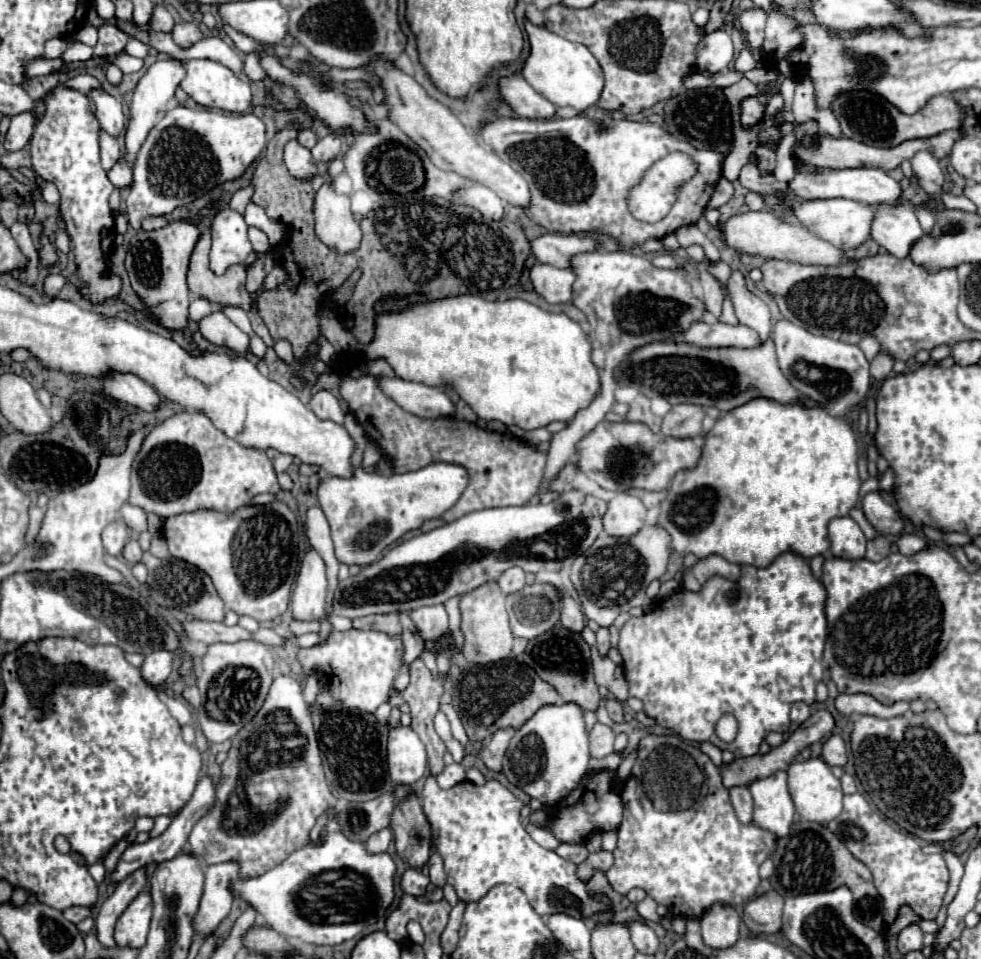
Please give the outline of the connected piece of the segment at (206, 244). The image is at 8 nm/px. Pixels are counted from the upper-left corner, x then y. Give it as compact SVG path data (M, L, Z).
M203 223L199 225L199 241L191 253L187 283L195 295L201 295L213 303L235 305L241 309L249 309L253 299L245 289L245 267L231 265L223 275L215 275L209 267L209 247L211 247L211 233L209 227Z

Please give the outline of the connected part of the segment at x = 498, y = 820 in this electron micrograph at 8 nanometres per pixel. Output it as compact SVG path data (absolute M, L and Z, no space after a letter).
M429 775L425 779L421 799L423 811L433 827L435 845L445 859L447 883L455 887L461 901L479 901L493 885L509 883L523 889L539 915L567 913L585 919L595 911L609 907L609 899L605 895L591 897L587 893L587 885L575 875L575 863L543 849L527 835L519 821L523 801L499 781L487 781L483 787L463 781L445 791L437 785L435 777Z

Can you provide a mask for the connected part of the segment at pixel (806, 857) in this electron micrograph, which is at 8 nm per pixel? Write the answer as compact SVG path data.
M811 821L793 823L789 835L777 839L773 861L775 861L775 873L771 877L771 887L779 895L791 897L791 895L803 895L815 891L831 891L841 885L847 885L853 891L855 903L859 903L857 917L863 919L863 923L867 923L875 931L883 929L883 921L879 921L881 897L873 885L871 871L867 869L867 865L855 859L849 853L849 849L825 825Z

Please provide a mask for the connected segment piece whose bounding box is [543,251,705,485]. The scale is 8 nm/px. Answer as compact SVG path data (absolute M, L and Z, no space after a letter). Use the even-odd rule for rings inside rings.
M631 251L579 253L579 257L571 257L571 271L575 273L571 303L587 315L587 321L591 325L593 361L599 369L601 389L595 395L595 401L587 405L587 409L579 409L579 413L565 423L565 429L553 435L547 453L543 485L547 485L565 463L573 461L577 441L585 437L599 421L603 421L605 413L615 403L615 387L611 387L611 373L615 371L615 367L625 361L633 349L643 347L651 341L665 341L671 337L675 341L681 341L681 331L685 331L693 321L699 321L705 311L703 301L693 295L685 271L657 269L651 265L649 259Z

